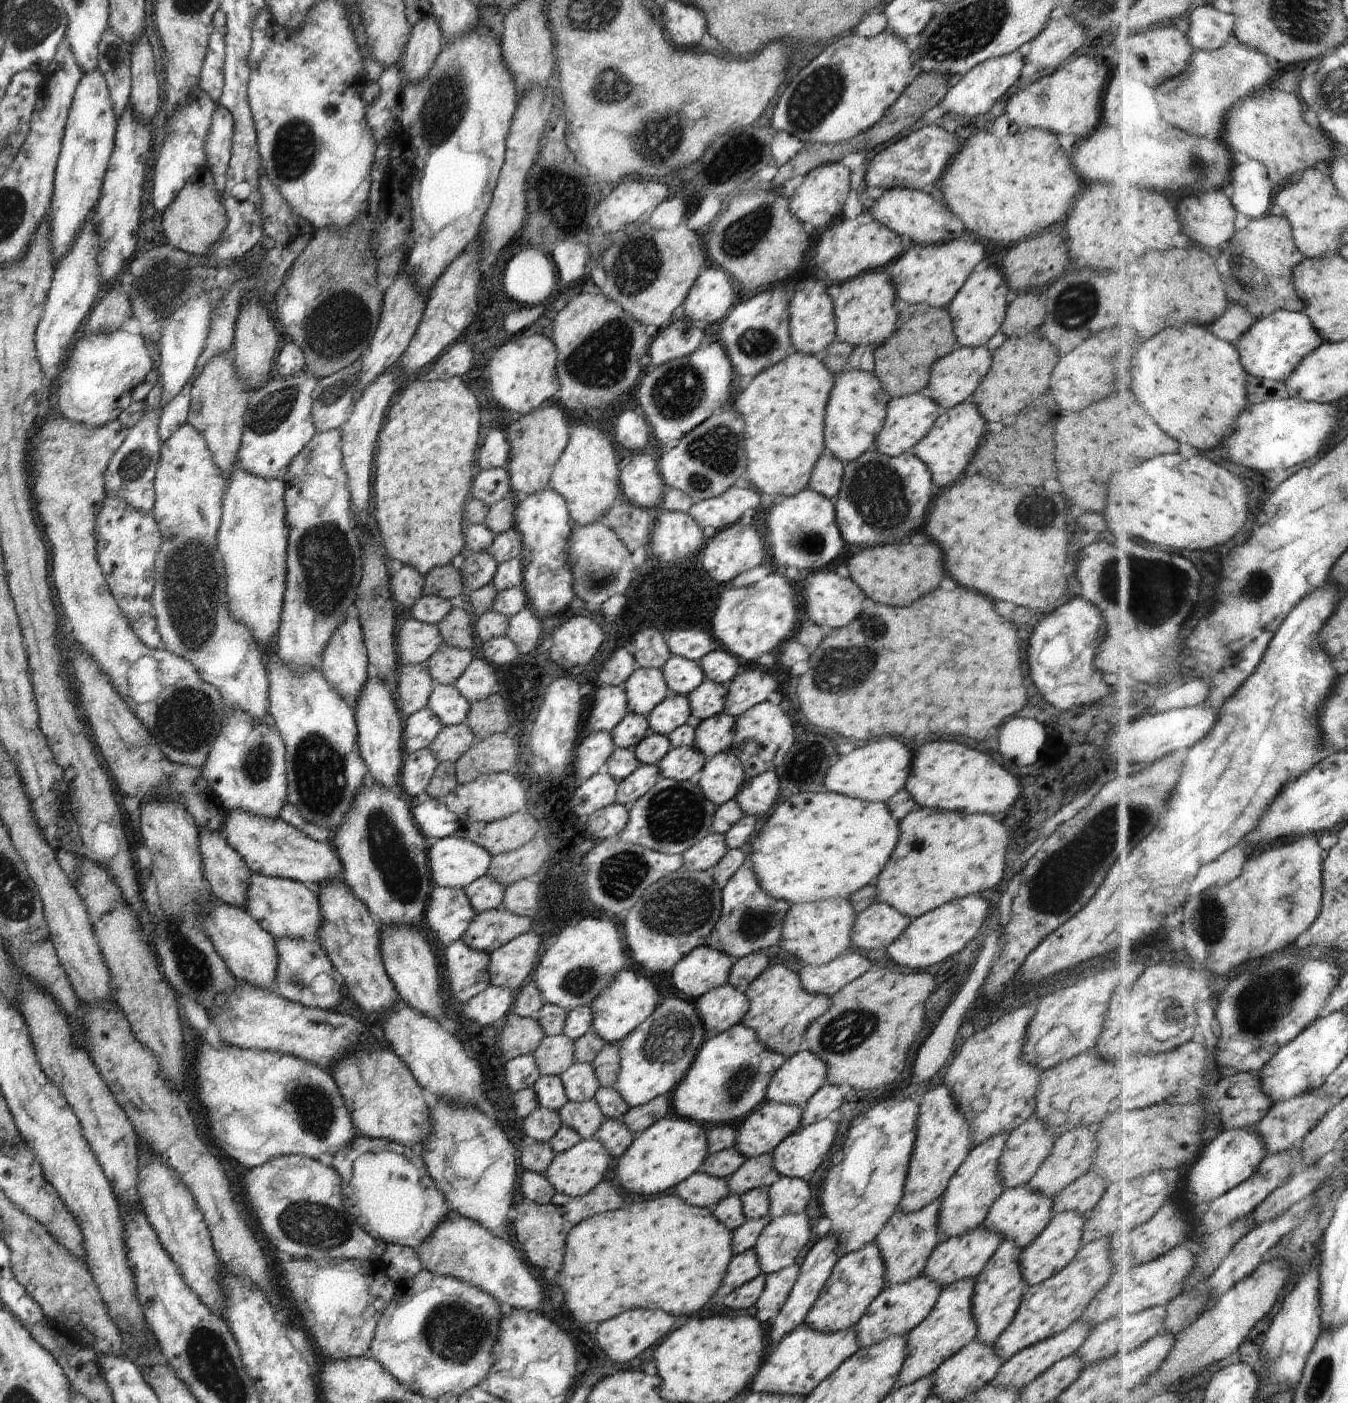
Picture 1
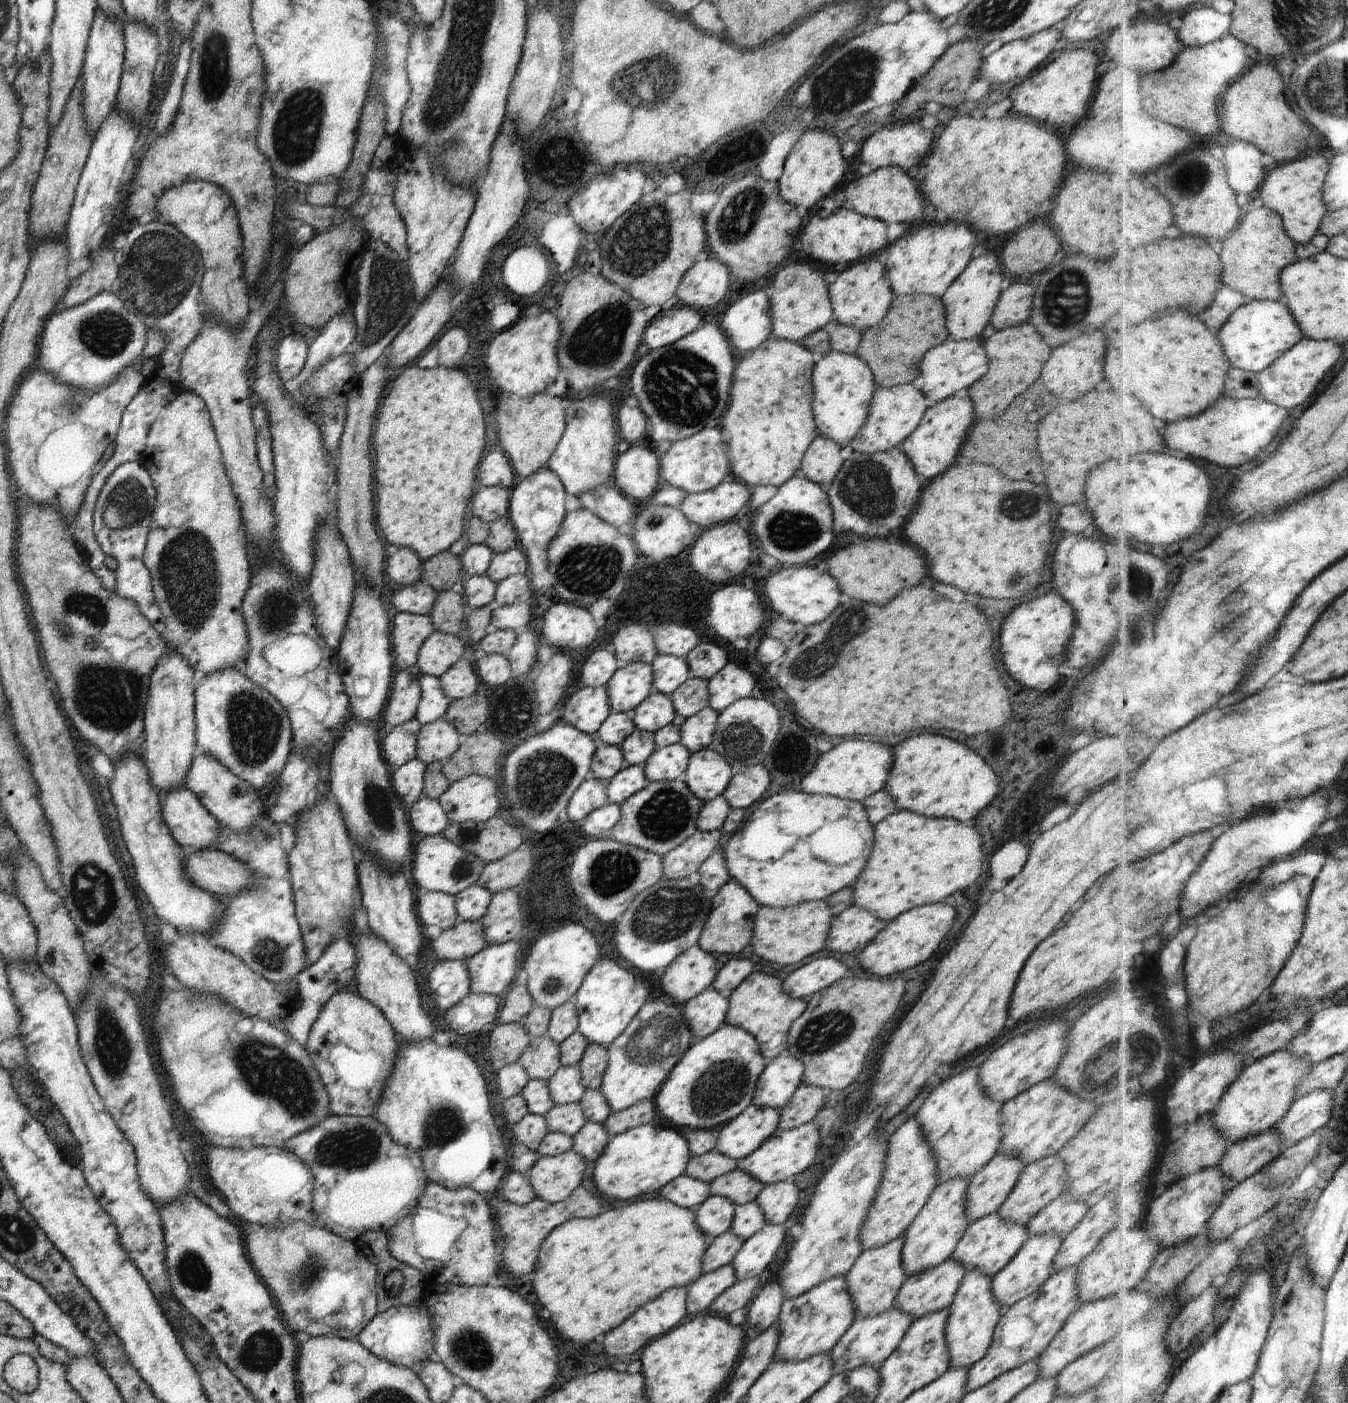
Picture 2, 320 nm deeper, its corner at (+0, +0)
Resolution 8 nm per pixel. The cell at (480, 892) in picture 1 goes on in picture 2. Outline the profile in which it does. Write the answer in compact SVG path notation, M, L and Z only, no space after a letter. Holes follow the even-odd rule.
M472 885L455 896L456 910L460 920L480 921L492 902L492 893L480 885Z

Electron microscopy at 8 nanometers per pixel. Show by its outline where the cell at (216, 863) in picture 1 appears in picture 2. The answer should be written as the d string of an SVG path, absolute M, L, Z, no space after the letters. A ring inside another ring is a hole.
M185 786L174 787L161 796L161 811L166 826L170 829L175 841L182 847L191 846L197 849L214 849L213 844L219 835L219 820L210 814L199 798Z

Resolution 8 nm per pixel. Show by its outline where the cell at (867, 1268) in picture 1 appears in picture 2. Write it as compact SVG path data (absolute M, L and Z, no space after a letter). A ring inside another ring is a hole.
M845 1276L824 1281L802 1296L784 1299L777 1320L779 1341L775 1360L803 1361L828 1353L856 1320L856 1312L847 1291Z

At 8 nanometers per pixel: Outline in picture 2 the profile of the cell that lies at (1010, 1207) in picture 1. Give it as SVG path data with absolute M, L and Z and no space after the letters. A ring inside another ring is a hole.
M997 1212L992 1213L968 1225L950 1259L966 1267L966 1270L978 1269L987 1277L993 1277L1016 1256L1024 1241L1030 1237L1028 1234L1024 1225L1002 1220Z

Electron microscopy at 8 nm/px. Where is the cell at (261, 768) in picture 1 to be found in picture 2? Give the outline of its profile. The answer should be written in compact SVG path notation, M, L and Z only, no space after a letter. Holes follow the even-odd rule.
M226 667L207 674L193 692L197 745L201 750L221 762L238 778L250 783L257 791L263 790L275 778L279 778L293 744L291 724L277 698L261 686L254 684L240 668Z

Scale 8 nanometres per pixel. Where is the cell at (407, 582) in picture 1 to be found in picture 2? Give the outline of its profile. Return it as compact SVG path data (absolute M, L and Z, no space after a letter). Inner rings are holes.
M398 547L396 552L385 558L386 579L392 579L398 586L407 587L421 580L423 562L408 547Z

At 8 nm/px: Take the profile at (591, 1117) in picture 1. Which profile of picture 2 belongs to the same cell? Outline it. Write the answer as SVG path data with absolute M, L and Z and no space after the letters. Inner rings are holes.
M580 1103L555 1104L543 1117L545 1118L550 1133L564 1133L571 1137L587 1121Z

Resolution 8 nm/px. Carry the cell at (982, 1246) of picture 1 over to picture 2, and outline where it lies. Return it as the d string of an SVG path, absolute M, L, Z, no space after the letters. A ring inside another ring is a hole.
M948 1259L940 1266L928 1269L923 1273L910 1275L900 1287L894 1306L900 1312L907 1313L913 1321L926 1316L928 1313L947 1309L952 1304L954 1295L966 1271L966 1267L952 1259Z

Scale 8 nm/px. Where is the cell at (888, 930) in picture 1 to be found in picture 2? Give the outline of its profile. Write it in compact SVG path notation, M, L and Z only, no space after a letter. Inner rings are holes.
M852 904L831 920L825 948L842 954L854 954L864 948L888 923L861 906Z

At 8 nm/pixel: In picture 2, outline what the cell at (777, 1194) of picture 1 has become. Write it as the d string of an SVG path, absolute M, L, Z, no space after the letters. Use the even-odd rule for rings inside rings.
M785 1181L765 1185L755 1201L768 1225L782 1225L798 1204L798 1188L793 1182Z

